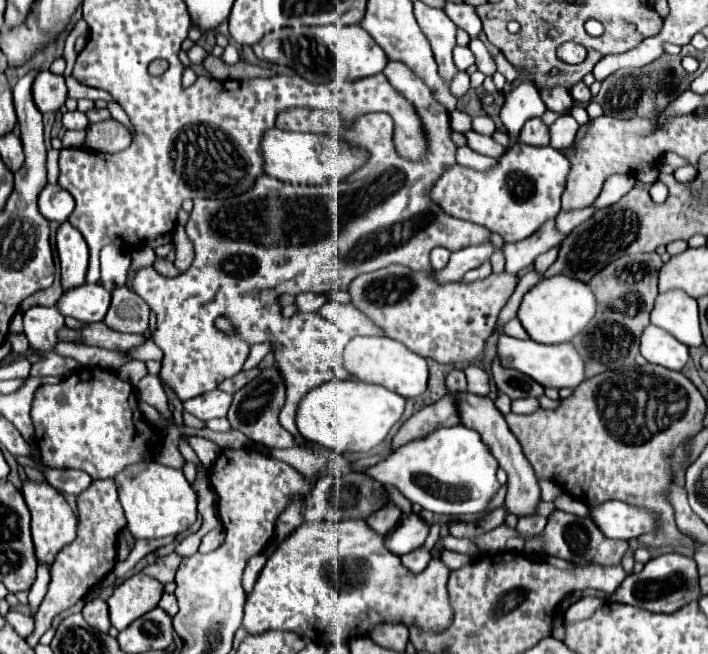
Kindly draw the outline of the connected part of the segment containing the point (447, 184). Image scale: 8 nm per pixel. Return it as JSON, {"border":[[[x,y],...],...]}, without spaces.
{"border":[[[514,143],[504,153],[504,157],[500,157],[500,161],[488,171],[474,171],[474,169],[458,165],[458,163],[452,165],[452,169],[448,169],[430,187],[428,195],[448,215],[452,215],[456,219],[472,221],[482,227],[488,227],[492,233],[498,233],[506,243],[514,243],[514,241],[522,241],[522,239],[530,237],[532,233],[536,233],[536,229],[546,219],[556,217],[556,213],[560,211],[560,195],[566,185],[568,169],[570,169],[570,161],[560,151],[556,151],[552,147],[534,147],[534,145],[524,147],[522,143]]]}

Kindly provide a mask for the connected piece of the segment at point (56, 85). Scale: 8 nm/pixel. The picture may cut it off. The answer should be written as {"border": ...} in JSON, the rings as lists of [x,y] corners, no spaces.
{"border":[[[50,71],[38,73],[36,81],[32,83],[32,99],[36,101],[36,109],[40,113],[58,111],[66,101],[66,83],[62,75],[54,75]]]}

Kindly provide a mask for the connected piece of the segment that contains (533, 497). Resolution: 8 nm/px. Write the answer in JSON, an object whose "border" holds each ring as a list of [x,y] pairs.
{"border":[[[468,391],[462,393],[452,393],[452,397],[456,399],[456,409],[460,415],[460,423],[468,429],[474,429],[480,433],[482,441],[488,445],[490,453],[496,457],[498,465],[508,473],[508,495],[506,495],[506,509],[516,515],[516,517],[528,517],[528,515],[536,515],[538,503],[540,503],[540,487],[538,487],[538,479],[534,475],[532,465],[528,465],[528,459],[522,453],[522,447],[518,443],[518,439],[514,437],[514,433],[508,429],[508,423],[504,419],[504,415],[496,409],[494,401],[490,397],[480,397],[480,395],[472,395]]]}

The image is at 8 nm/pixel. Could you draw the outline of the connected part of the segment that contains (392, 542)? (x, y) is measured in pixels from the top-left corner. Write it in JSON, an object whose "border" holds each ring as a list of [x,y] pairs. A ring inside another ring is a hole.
{"border":[[[404,513],[400,525],[386,535],[386,547],[396,553],[404,555],[412,549],[418,549],[428,537],[430,525],[416,513]]]}

